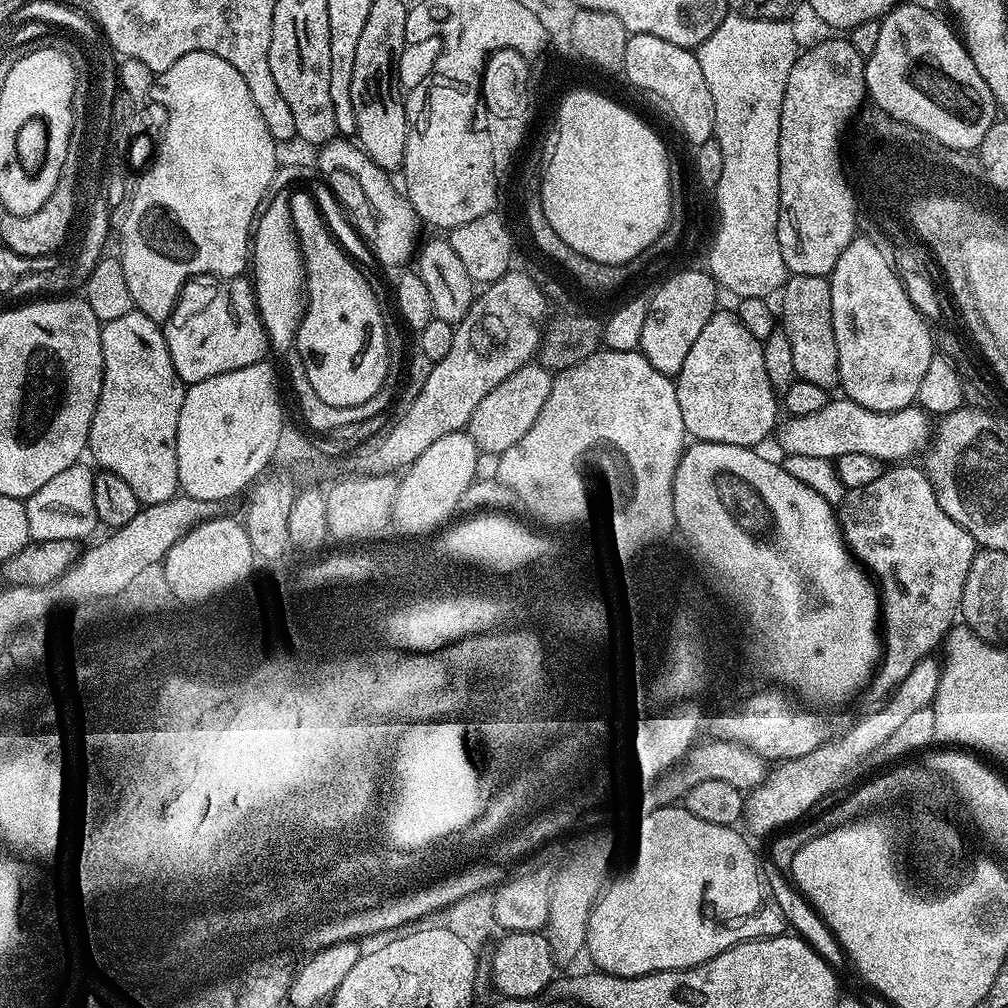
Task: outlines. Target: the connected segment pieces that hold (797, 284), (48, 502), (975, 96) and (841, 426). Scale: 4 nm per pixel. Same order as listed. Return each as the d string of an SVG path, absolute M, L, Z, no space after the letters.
M789 275L778 293L778 299L780 299L778 324L790 342L797 380L805 380L814 386L822 386L829 390L835 389L840 382L840 371L838 370L838 342L834 338L834 322L832 321L829 277Z
M84 462L71 464L62 474L54 474L42 490L38 490L26 503L26 518L30 522L32 540L74 540L84 539L98 528L94 506L94 472Z
M910 2L897 3L883 16L878 46L874 54L867 56L864 65L866 96L873 105L886 110L888 116L908 124L916 132L925 132L928 140L937 140L956 151L971 152L979 149L982 138L986 138L986 130L990 130L998 118L998 105L994 94L990 94L990 86L986 86L986 78L978 74L978 66L974 66L957 29L942 17Z
M848 397L831 399L821 410L812 414L791 417L779 425L776 436L784 452L789 455L812 456L837 460L846 454L866 454L890 464L924 449L932 438L932 420L924 409L911 404L896 412L878 412L858 406Z

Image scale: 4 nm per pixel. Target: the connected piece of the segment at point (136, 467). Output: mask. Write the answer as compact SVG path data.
M133 310L122 314L122 318L107 321L101 327L100 341L104 359L104 381L94 410L94 418L90 422L87 451L90 456L92 452L93 458L101 464L99 467L103 471L112 472L122 478L122 482L126 482L126 486L134 490L141 505L161 504L171 500L180 488L176 427L186 388L172 369L161 325L144 312Z

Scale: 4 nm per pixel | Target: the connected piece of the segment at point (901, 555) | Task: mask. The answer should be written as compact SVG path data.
M904 466L889 467L874 482L845 491L844 500L838 505L838 519L849 552L871 573L877 585L882 583L879 572L908 570L930 574L930 584L932 578L960 582L960 560L976 557L976 540L942 510L923 470L900 467Z

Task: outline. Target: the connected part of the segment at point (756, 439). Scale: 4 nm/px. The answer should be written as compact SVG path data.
M713 311L706 326L702 326L702 334L694 338L694 346L690 346L690 354L686 354L686 362L682 362L682 370L674 380L684 431L697 441L737 444L743 448L760 446L768 435L773 435L777 427L778 396L773 392L770 380L766 378L761 341L756 340L750 330L746 330L746 326L742 326L739 315L732 313L731 316L728 312L720 311Z

